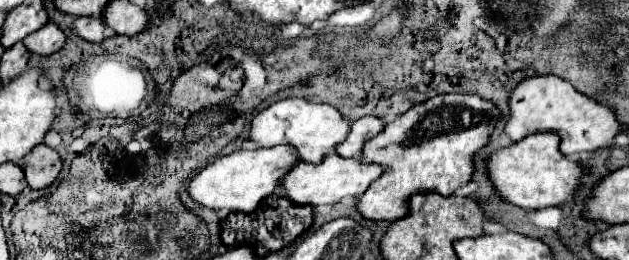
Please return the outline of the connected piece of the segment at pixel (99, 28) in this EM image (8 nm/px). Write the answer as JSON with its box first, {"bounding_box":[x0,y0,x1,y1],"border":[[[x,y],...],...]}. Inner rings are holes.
{"bounding_box":[72,17,104,41],"border":[[[76,17],[76,21],[72,23],[72,29],[84,41],[102,41],[104,39],[104,35],[102,35],[104,25],[102,25],[100,17]]]}

